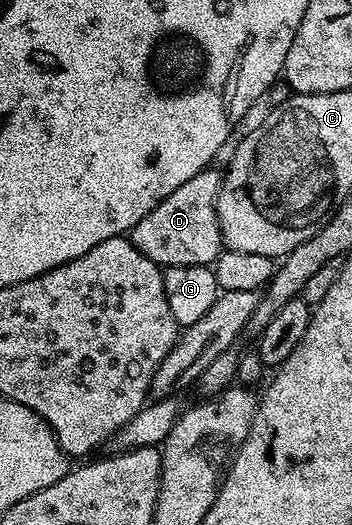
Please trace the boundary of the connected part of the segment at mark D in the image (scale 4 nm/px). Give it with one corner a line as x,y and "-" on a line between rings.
214,167
202,169
188,183
176,187
172,195
168,195
136,227
130,230
128,239
140,251
140,255
148,255
152,263
159,267
196,267
197,265
213,266
219,255
224,252
222,232
218,222
216,203
218,192
222,186
223,174

